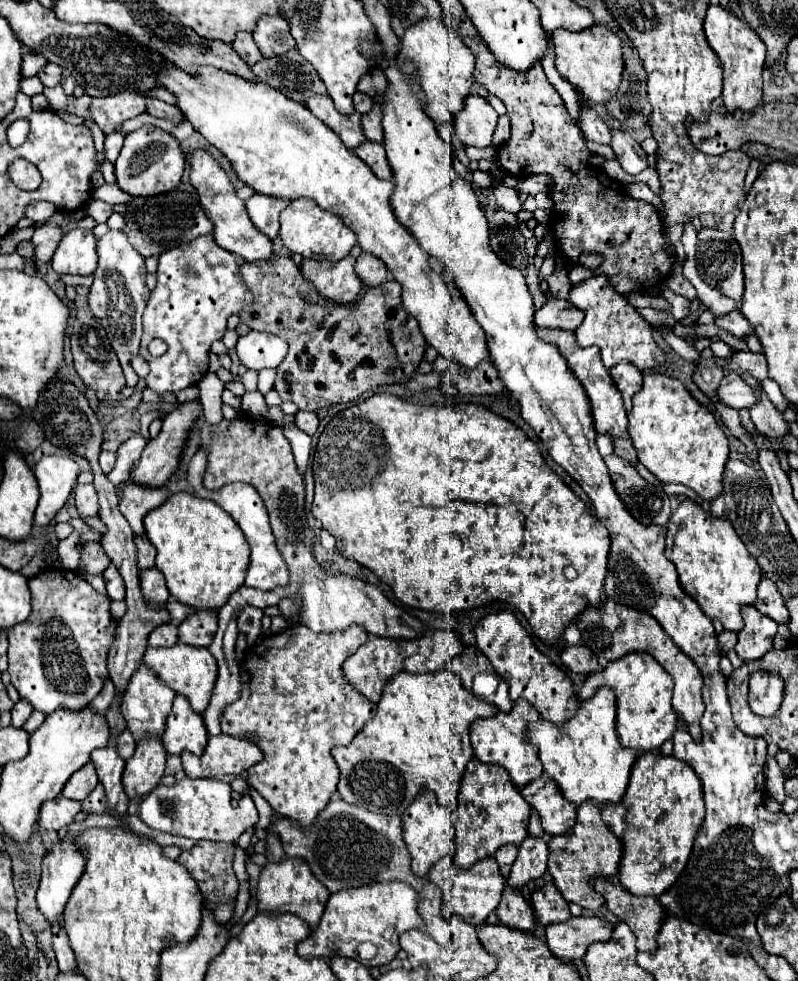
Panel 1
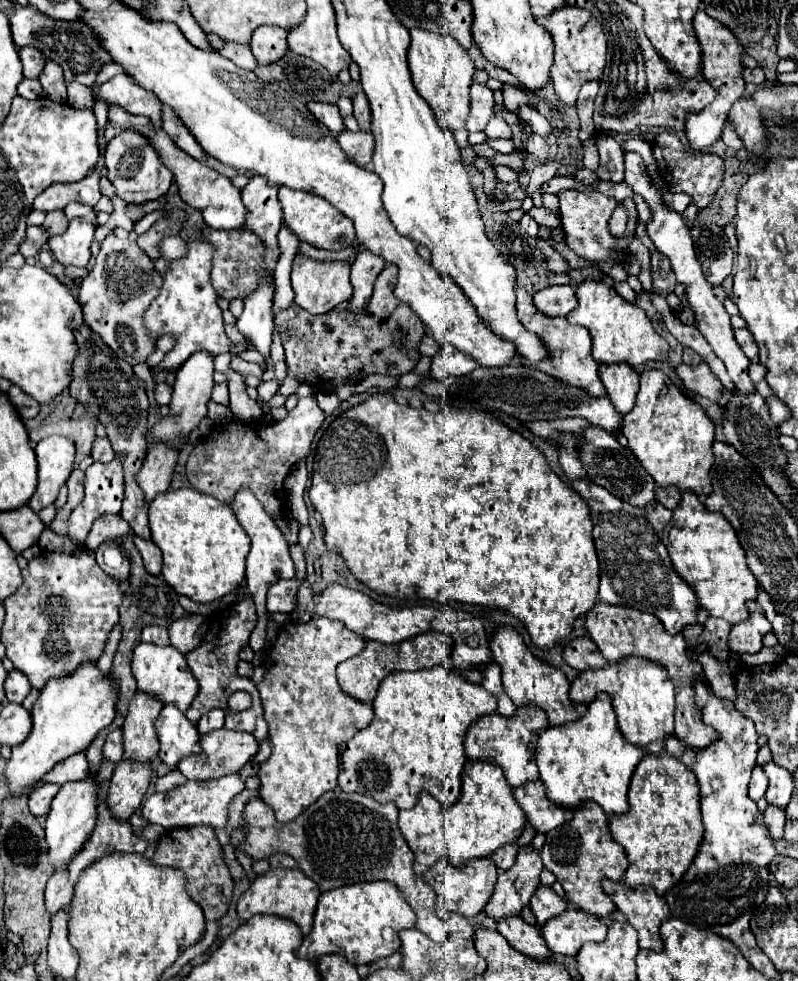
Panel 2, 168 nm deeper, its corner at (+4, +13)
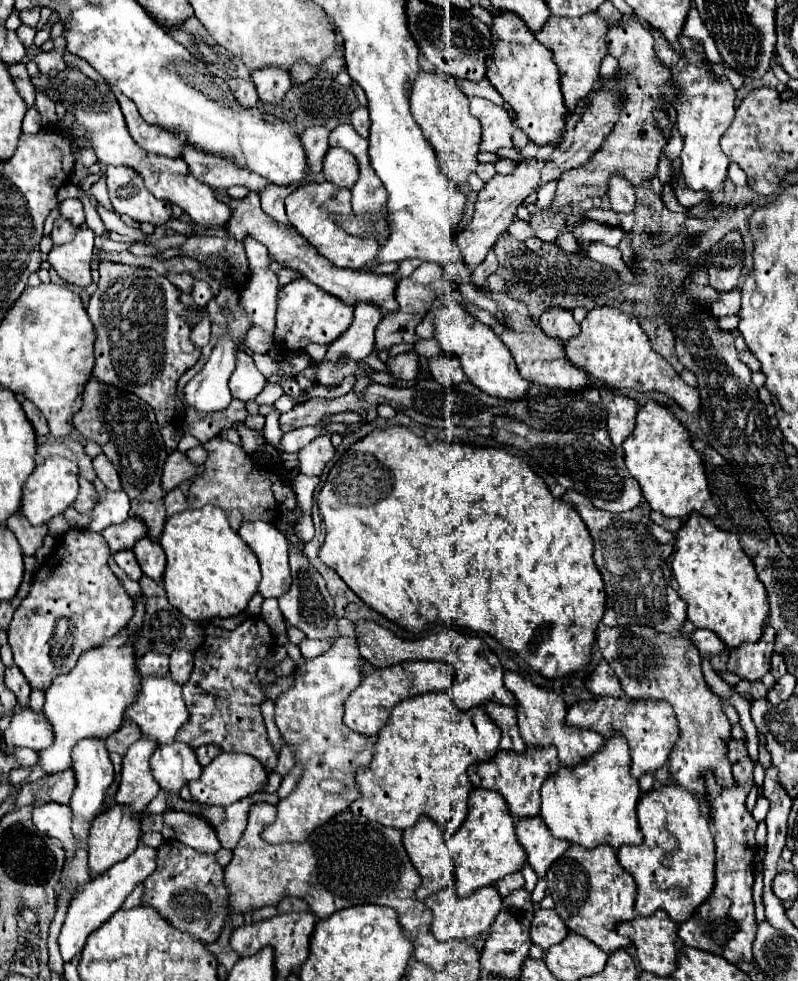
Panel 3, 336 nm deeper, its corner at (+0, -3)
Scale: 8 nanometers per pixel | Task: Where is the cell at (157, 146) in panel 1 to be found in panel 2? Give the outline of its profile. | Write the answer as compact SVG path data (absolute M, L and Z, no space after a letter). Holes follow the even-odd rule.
M136 130L118 132L108 142L104 162L108 168L108 180L116 188L116 194L126 202L156 200L168 192L170 182L174 178L174 174L166 166L162 166L162 158L156 154L156 150L148 142L148 138Z

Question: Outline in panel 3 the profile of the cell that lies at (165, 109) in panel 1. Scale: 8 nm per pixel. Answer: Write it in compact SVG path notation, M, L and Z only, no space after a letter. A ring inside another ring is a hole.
M184 148L184 162L188 164L192 176L200 182L210 184L212 188L230 188L234 184L246 186L250 192L260 194L270 180L262 180L262 176L254 176L254 172L246 172L246 168L238 168L238 164L230 164L230 160L222 160L222 156L206 156L206 152L198 152L198 148Z

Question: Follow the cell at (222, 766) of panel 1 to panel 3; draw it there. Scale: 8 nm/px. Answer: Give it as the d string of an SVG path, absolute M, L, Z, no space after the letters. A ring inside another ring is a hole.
M220 752L216 756L216 760L210 762L210 766L206 766L202 770L202 776L194 782L190 782L190 792L192 798L202 802L202 804L214 804L214 806L230 806L242 798L248 798L256 792L260 792L260 786L268 784L268 772L264 770L264 766L248 754L226 754Z

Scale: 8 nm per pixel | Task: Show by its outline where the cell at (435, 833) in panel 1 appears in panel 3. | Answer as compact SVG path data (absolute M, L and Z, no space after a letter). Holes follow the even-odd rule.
M422 816L416 822L416 826L404 830L404 848L406 848L406 852L408 852L408 856L410 856L412 864L414 864L414 868L422 876L422 884L414 892L414 896L418 900L426 900L430 894L440 892L440 890L444 890L446 886L450 886L454 882L454 864L452 864L452 858L448 854L446 838L442 834L442 828L438 828L436 822L432 822L426 816Z

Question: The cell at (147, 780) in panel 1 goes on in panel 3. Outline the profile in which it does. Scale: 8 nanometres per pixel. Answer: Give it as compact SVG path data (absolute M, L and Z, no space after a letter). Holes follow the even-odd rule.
M112 806L108 812L94 818L94 824L88 832L88 870L90 878L96 874L106 872L106 868L112 868L116 862L126 860L130 852L136 850L140 838L140 818L130 814L124 806Z

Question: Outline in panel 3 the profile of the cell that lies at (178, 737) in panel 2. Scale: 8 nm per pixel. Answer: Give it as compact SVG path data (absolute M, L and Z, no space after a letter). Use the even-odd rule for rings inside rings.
M182 742L158 746L152 754L150 768L152 776L166 792L180 792L190 780L198 780L202 772L194 750Z

